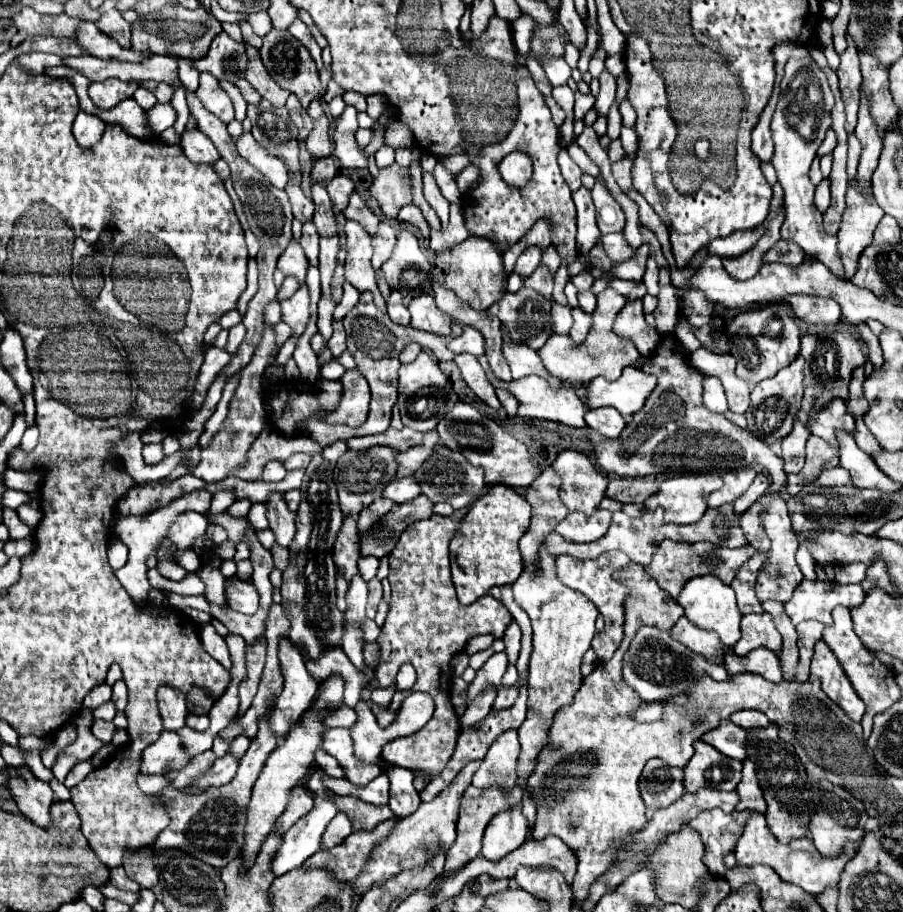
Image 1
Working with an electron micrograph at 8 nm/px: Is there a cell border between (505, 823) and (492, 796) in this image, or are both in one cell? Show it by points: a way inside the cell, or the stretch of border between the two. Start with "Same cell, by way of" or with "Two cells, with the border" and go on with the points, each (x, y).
Two cells, with the border (480, 854), (482, 838), (489, 821), (494, 816), (500, 814), (500, 812), (508, 811), (511, 807), (522, 806)

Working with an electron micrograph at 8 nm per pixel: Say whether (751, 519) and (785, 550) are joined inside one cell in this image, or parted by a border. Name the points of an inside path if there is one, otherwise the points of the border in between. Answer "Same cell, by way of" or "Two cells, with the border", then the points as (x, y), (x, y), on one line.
Two cells, with the border (768, 551), (771, 548), (771, 539), (769, 539), (762, 524), (762, 514), (766, 508), (770, 507), (770, 502), (774, 499)

